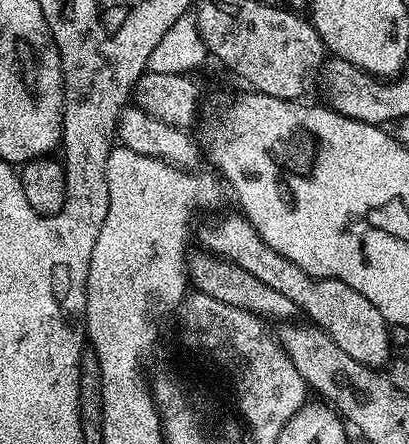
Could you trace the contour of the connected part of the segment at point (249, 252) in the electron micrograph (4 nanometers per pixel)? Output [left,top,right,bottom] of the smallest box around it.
[197,214,391,369]

